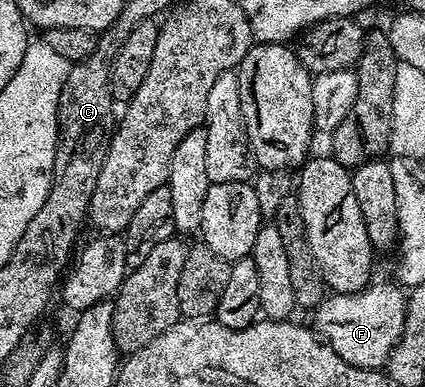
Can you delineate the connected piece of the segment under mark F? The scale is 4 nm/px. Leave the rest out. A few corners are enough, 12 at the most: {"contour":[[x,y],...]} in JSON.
{"contour":[[374,282],[327,295],[315,331],[349,365],[381,369],[408,298]]}

